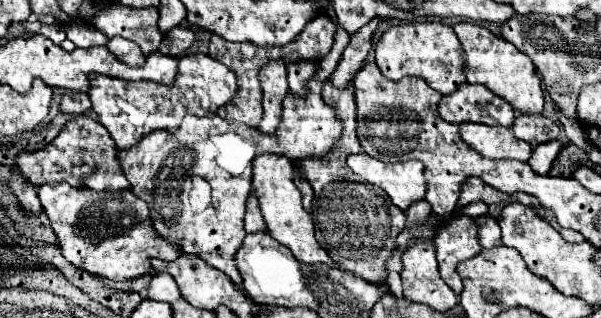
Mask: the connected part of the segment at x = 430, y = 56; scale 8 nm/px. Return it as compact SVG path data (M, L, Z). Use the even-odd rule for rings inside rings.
M411 22L389 28L375 48L375 62L389 80L421 76L429 86L443 94L455 92L455 88L465 82L463 58L459 56L459 40L453 28L441 22Z

